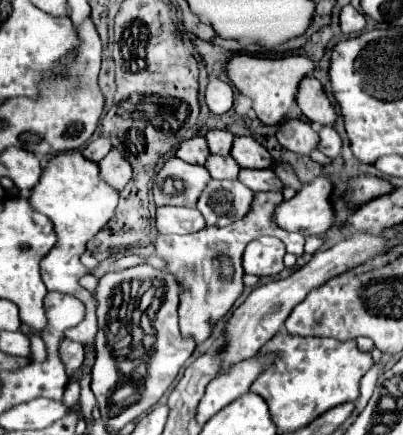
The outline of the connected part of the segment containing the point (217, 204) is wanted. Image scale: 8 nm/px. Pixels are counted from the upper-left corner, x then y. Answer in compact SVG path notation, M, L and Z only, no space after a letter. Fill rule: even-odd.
M212 179L202 191L196 207L204 215L206 225L228 225L240 219L250 209L254 193L238 181Z

